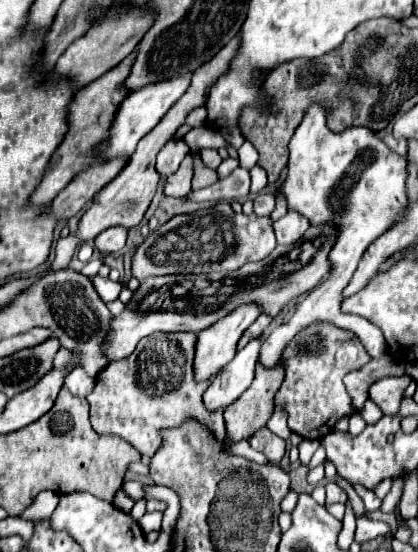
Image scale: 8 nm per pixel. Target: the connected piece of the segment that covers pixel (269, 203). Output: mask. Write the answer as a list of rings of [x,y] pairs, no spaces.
[[[258,194],[254,198],[254,212],[258,216],[270,216],[274,210],[274,196],[272,194]]]

